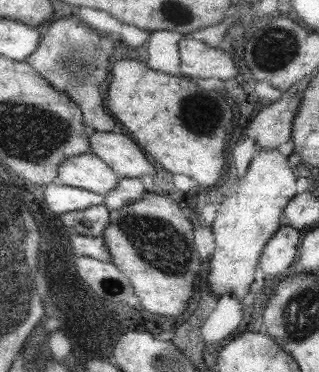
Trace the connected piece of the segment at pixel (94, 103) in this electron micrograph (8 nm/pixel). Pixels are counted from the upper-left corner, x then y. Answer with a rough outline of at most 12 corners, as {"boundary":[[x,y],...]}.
{"boundary":[[58,18],[26,59],[80,106],[89,129],[112,131],[100,85],[100,35]]}

